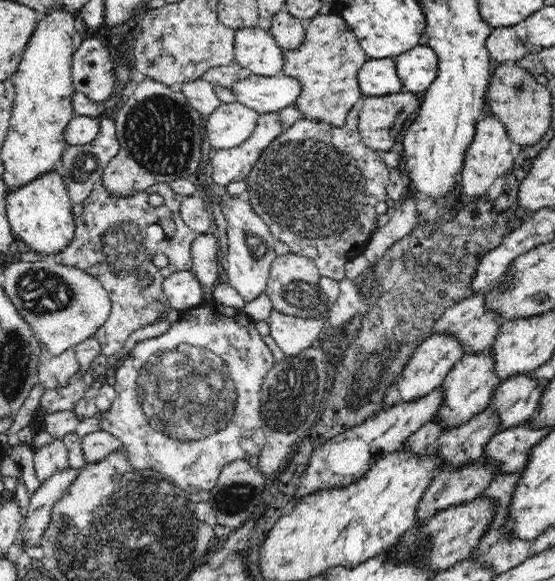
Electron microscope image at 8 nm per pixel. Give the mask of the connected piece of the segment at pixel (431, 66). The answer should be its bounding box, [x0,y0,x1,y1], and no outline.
[395,44,440,95]

